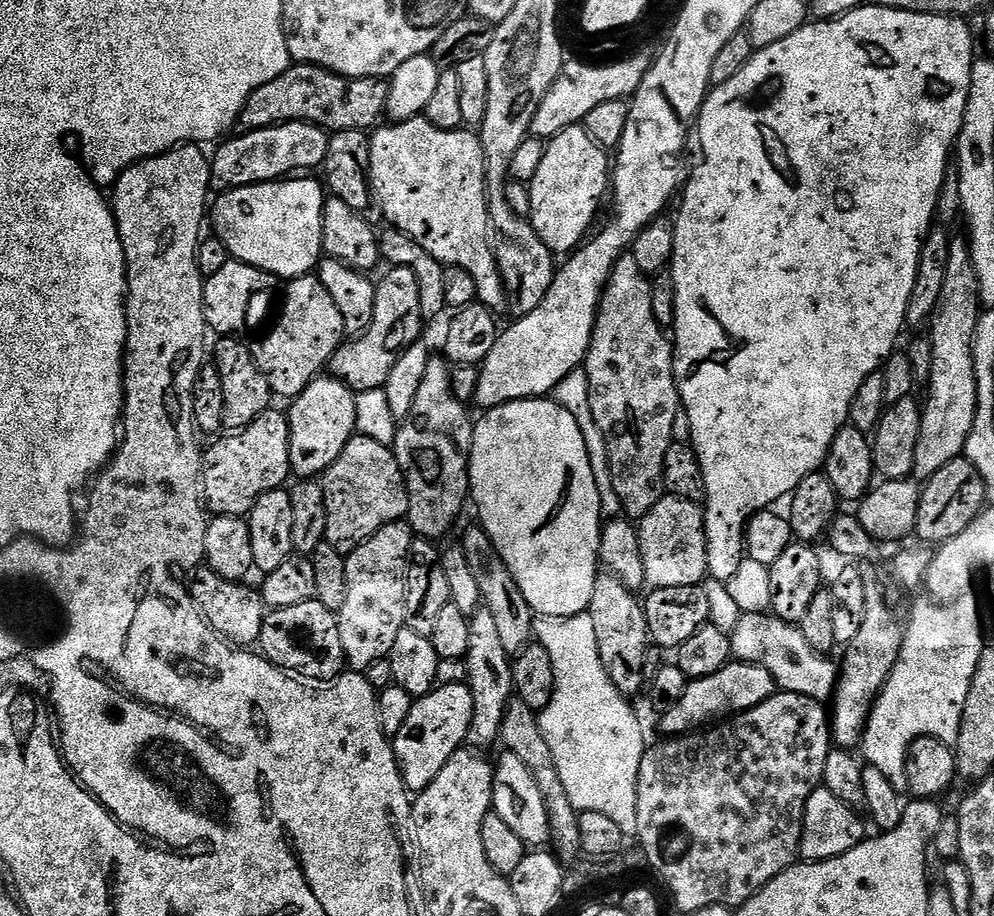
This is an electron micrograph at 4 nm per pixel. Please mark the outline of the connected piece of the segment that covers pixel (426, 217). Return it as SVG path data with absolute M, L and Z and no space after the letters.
M423 115L389 125L389 128L377 127L370 136L372 190L375 203L384 211L384 220L391 227L414 238L414 242L418 242L418 246L422 246L422 250L426 250L426 254L430 254L439 264L450 268L462 266L462 270L469 271L478 286L477 301L485 304L492 312L507 313L506 286L498 270L496 252L492 249L492 229L488 218L488 183L479 135L468 130L447 132L425 120Z

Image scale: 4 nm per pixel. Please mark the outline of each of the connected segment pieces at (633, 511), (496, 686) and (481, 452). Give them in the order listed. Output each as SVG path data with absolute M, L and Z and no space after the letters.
M631 254L620 257L612 267L608 285L600 296L600 310L596 313L596 325L588 356L582 365L590 378L590 408L594 410L594 422L606 438L610 454L610 478L614 481L614 494L618 494L620 511L625 517L639 522L666 494L664 487L664 463L666 450L670 450L674 434L674 418L682 409L676 375L674 374L674 344L666 337L665 329L654 318L654 305L650 302L652 286L638 262Z
M481 606L469 619L470 638L466 642L466 681L470 694L474 698L474 714L470 718L470 730L467 743L473 749L485 750L500 739L502 722L506 718L506 710L514 699L516 687L512 673L513 657L502 642L502 634L498 630L498 621L490 610Z
M537 398L534 400L515 400L497 408L489 408L484 416L475 421L474 442L470 454L468 467L468 487L470 500L476 503L476 512L480 515L479 527L490 534L498 554L502 554L502 562L514 574L514 582L518 582L518 590L522 590L526 602L530 602L536 616L576 616L580 612L587 612L590 606L590 594L594 594L594 582L598 575L600 564L600 530L602 527L602 513L600 511L600 495L598 486L594 482L594 470L590 470L590 458L586 450L586 438L582 438L582 430L578 430L578 422L574 422L574 414L566 410L552 398Z

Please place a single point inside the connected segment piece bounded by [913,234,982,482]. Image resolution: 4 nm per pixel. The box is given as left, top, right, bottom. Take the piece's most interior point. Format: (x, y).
(948, 415)

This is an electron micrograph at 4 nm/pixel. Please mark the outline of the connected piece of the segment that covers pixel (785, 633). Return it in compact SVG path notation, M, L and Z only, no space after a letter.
M759 612L758 614L743 613L740 621L734 626L730 633L732 638L732 655L739 663L757 664L766 670L770 670L770 674L774 678L777 689L781 692L793 692L794 694L802 694L806 698L814 698L821 702L827 701L829 697L836 691L836 681L838 679L838 664L834 659L829 658L823 652L816 652L810 646L810 642L806 642L806 638L802 638L802 630L794 624L788 624L784 620L779 620L777 616L773 616L768 612Z

